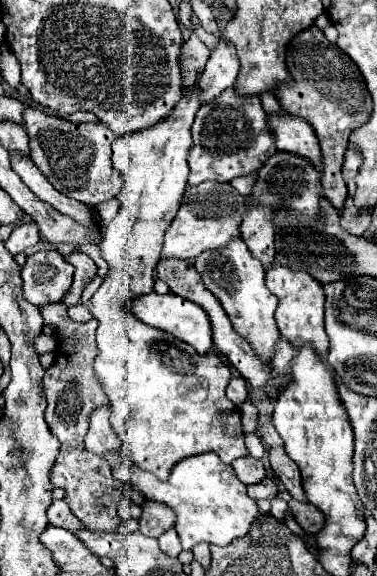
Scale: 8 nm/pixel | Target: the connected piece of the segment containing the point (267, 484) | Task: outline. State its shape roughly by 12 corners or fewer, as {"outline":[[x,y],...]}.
{"outline":[[272,477],[248,487],[248,497],[270,499],[278,493]]}

